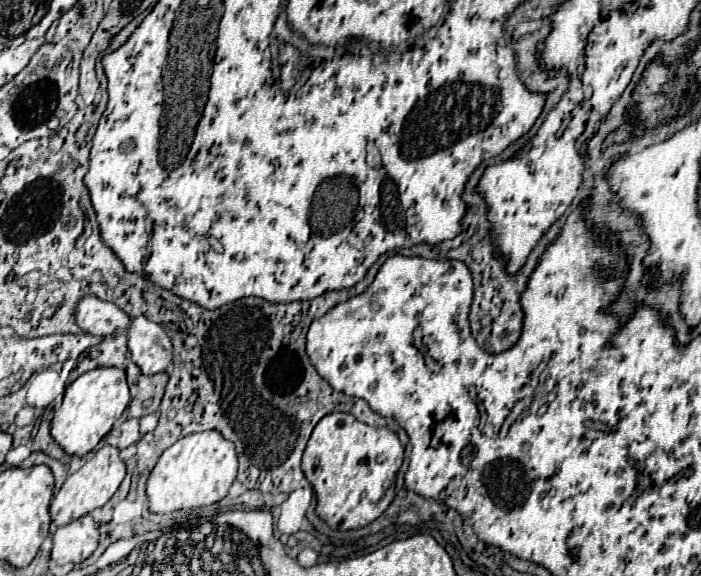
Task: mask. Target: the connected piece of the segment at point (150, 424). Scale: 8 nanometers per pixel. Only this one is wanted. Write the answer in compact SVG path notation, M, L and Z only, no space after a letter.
M156 411L155 413L143 416L139 419L139 425L140 425L140 433L141 435L145 435L156 427L159 419L159 411Z

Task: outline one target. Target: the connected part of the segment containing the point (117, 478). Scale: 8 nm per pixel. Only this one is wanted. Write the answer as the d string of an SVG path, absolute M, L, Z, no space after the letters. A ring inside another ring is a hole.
M103 445L99 451L95 451L93 457L89 457L89 461L77 473L67 477L67 481L63 483L59 493L53 497L53 501L51 501L53 525L57 525L57 527L67 525L73 519L79 519L79 517L91 513L93 509L103 507L119 489L121 481L125 479L125 473L127 473L127 467L119 455L119 449L113 445Z

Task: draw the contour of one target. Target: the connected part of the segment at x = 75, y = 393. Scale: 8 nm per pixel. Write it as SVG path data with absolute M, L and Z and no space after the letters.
M99 367L81 377L77 377L67 389L61 407L55 411L51 437L69 453L69 455L89 455L97 443L109 433L113 423L121 417L131 401L127 377L123 369Z

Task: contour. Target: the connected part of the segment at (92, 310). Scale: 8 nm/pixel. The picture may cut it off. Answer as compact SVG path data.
M93 295L83 297L75 305L75 321L85 333L99 337L107 337L115 329L125 329L131 323L125 311L121 311L117 305L109 301L101 301Z

